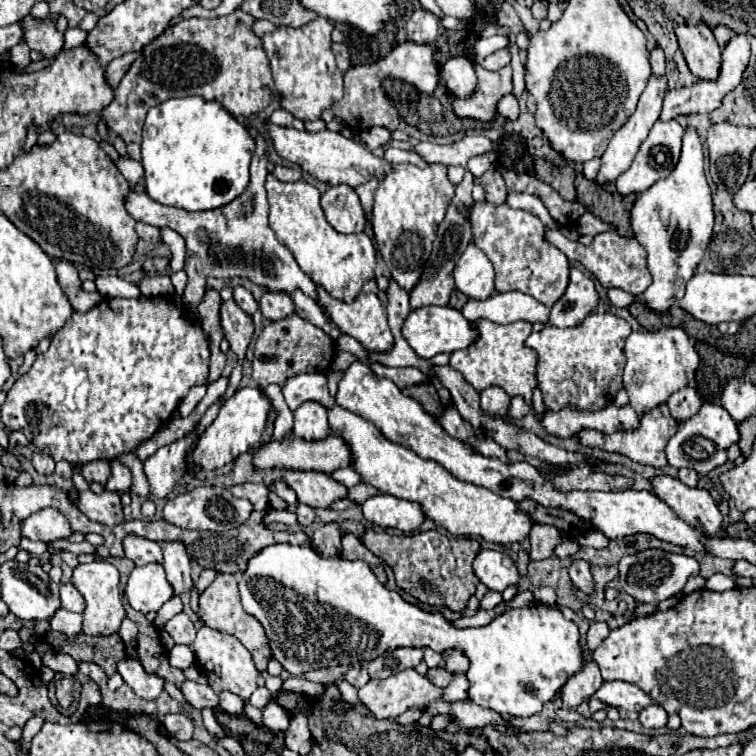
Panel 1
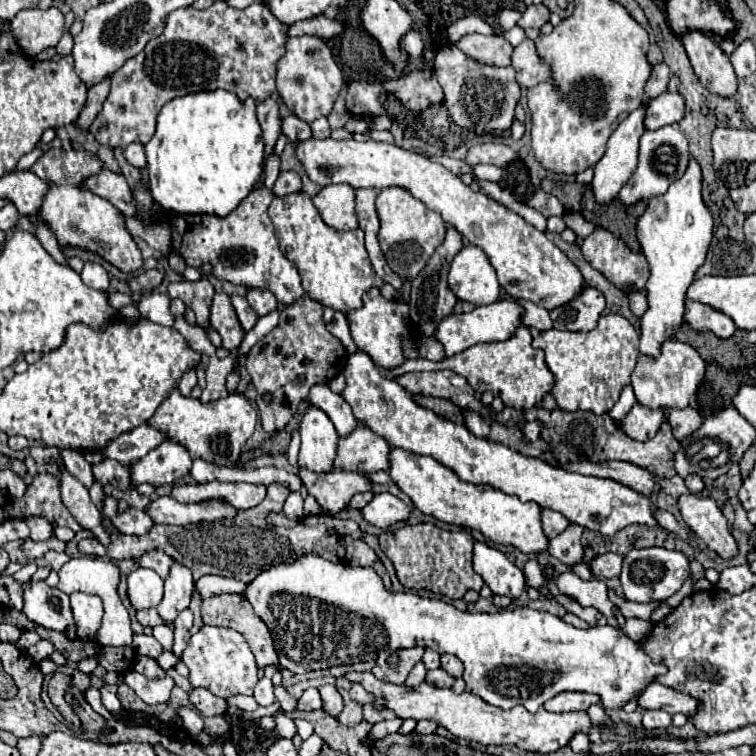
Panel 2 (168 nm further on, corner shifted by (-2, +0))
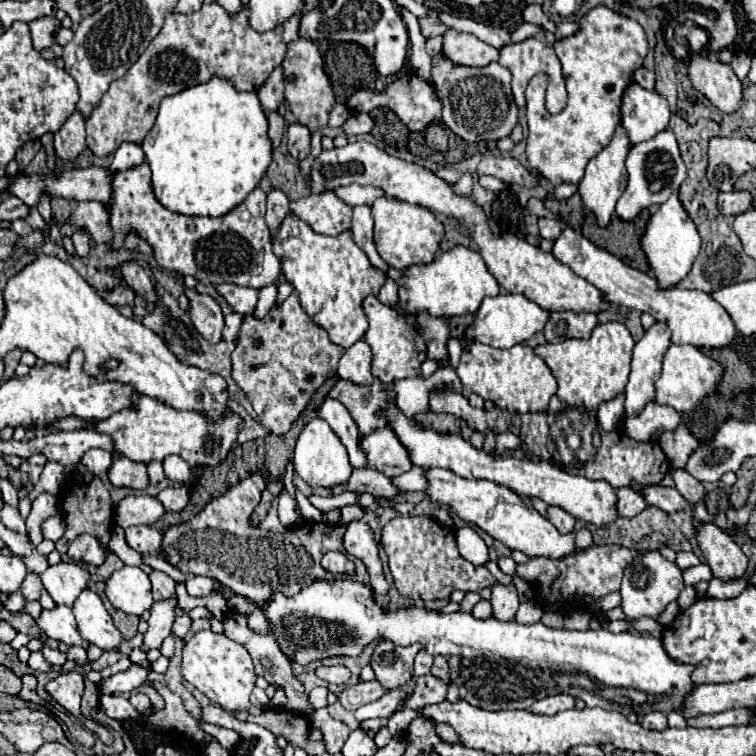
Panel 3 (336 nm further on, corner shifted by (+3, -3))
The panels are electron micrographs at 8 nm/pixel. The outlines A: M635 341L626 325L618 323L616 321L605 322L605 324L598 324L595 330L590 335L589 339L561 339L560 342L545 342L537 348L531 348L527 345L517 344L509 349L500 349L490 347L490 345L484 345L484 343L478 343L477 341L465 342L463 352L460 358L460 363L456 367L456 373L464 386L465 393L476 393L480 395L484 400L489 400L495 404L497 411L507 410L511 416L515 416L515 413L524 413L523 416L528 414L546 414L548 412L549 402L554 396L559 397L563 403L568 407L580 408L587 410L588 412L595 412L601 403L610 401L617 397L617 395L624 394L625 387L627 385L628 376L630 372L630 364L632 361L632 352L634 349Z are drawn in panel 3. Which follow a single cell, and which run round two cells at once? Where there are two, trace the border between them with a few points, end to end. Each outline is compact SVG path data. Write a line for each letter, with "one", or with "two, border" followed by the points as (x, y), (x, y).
A: two, border (534, 348), (534, 352), (544, 362), (556, 380), (556, 395)

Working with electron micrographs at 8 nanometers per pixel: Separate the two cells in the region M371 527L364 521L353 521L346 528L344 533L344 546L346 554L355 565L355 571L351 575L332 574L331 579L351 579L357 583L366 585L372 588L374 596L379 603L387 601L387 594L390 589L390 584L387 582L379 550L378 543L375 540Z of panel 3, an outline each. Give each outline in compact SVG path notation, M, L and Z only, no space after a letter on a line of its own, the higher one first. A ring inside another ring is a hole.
M361 520L353 521L346 528L343 542L346 554L360 559L366 565L372 592L379 603L385 603L390 584L385 578L379 550L377 550L378 543L373 534L368 523Z
M350 556L350 559L353 561L353 565L355 565L355 571L351 575L341 575L341 573L338 574L332 574L330 577L331 579L351 579L357 583L361 583L366 585L366 587L371 588L371 582L369 577L369 572L367 572L367 567L364 565L363 561L360 559Z

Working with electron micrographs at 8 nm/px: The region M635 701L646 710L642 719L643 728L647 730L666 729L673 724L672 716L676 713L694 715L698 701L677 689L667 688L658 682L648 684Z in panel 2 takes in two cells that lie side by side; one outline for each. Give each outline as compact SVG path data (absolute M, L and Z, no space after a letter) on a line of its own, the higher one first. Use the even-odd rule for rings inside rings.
M658 682L648 684L635 701L644 710L661 709L671 716L676 713L694 715L698 708L698 701L686 693L680 693L677 689L667 688Z
M661 709L646 710L643 716L641 727L643 726L647 732L649 730L658 730L660 728L666 729L673 724L672 716Z

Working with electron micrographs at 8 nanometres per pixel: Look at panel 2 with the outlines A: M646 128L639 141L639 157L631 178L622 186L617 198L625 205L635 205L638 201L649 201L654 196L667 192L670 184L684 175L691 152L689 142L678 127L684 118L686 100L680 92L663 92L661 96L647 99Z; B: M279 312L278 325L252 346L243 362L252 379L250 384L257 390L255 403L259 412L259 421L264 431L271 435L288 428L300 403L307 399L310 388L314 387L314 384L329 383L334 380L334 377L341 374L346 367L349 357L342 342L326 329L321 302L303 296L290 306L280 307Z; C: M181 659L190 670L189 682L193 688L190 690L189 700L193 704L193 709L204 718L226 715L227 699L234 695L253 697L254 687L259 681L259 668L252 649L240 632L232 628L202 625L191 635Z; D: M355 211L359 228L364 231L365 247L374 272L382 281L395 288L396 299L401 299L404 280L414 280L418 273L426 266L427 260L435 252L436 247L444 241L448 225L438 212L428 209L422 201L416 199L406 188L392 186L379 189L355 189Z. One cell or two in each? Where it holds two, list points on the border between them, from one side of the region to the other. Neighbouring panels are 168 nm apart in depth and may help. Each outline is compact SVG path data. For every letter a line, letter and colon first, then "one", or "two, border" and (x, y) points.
A: two, border (677, 124), (670, 123), (646, 130)
B: one
C: two, border (193, 687), (207, 687), (214, 694), (226, 699)
D: two, border (381, 191), (374, 201), (379, 223), (377, 239), (387, 265), (403, 281)

